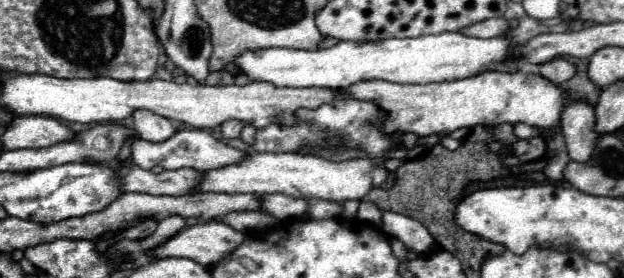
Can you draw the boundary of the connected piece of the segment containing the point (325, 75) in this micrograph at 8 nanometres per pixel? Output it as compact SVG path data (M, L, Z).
M442 32L418 38L390 38L378 42L338 42L324 50L290 50L262 48L248 50L234 58L236 74L248 76L252 82L270 82L288 88L348 88L362 80L386 80L398 84L430 84L444 80L460 80L482 72L486 66L498 64L510 54L508 38L470 38L462 32Z

